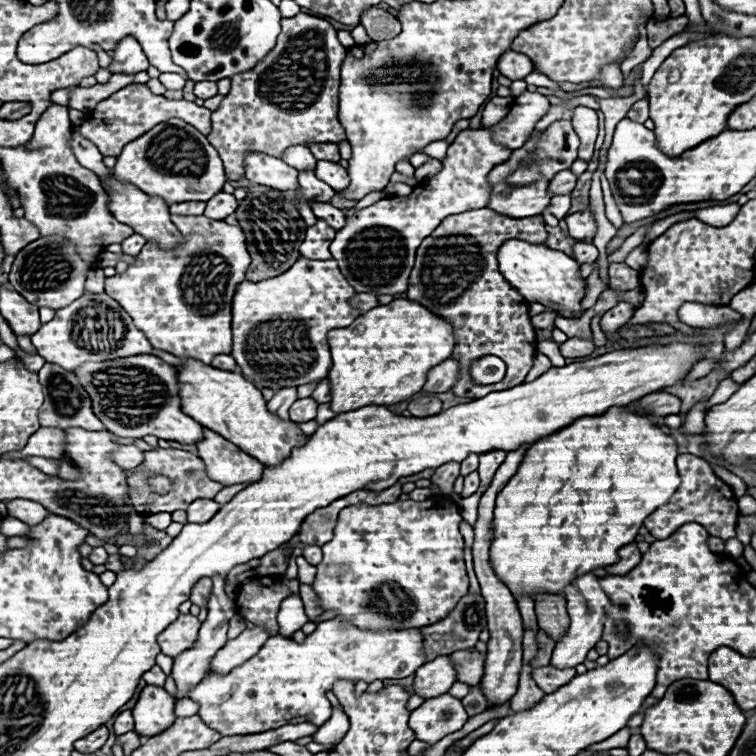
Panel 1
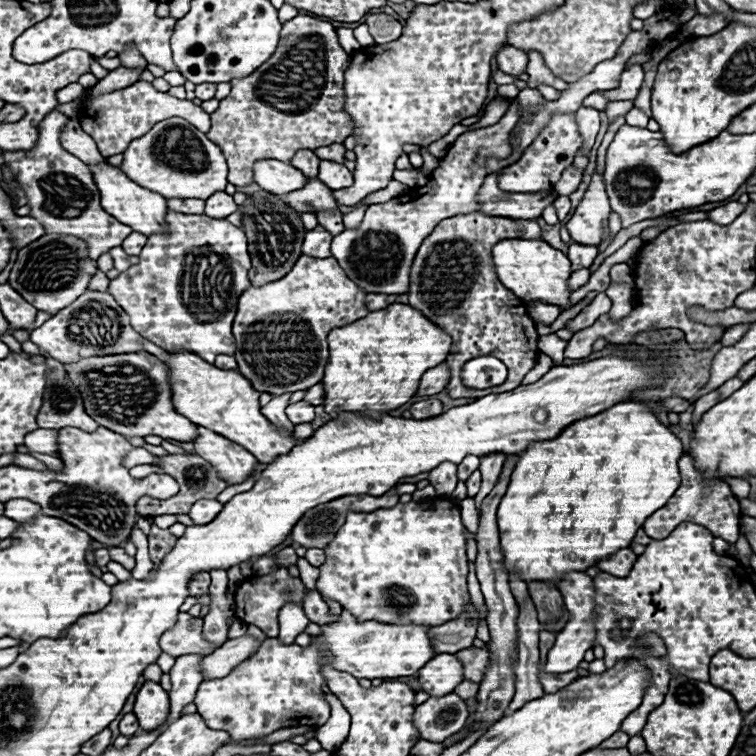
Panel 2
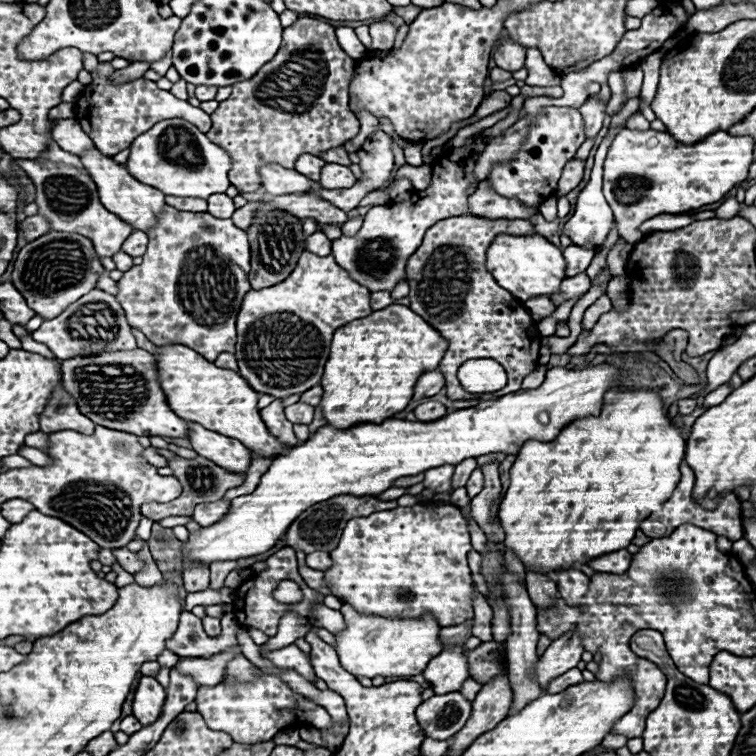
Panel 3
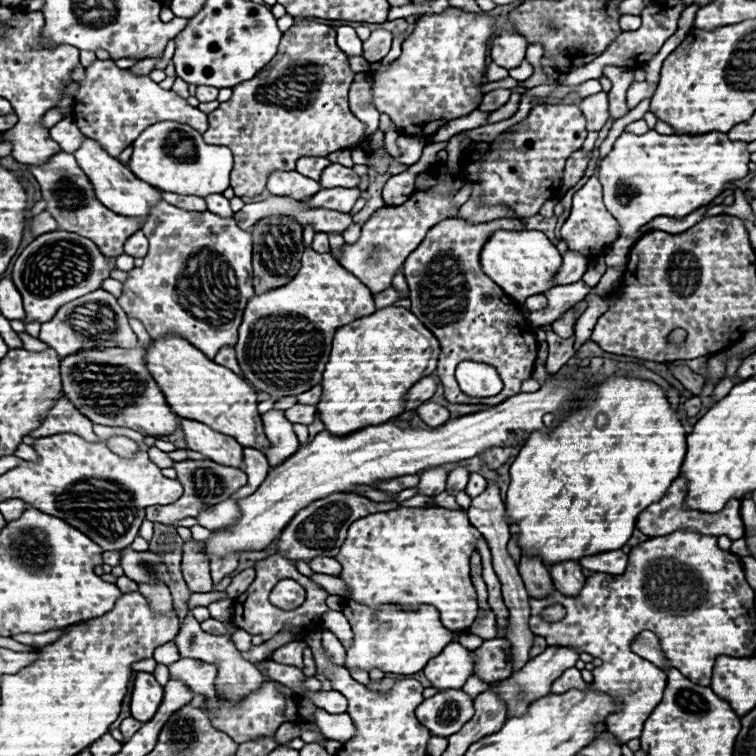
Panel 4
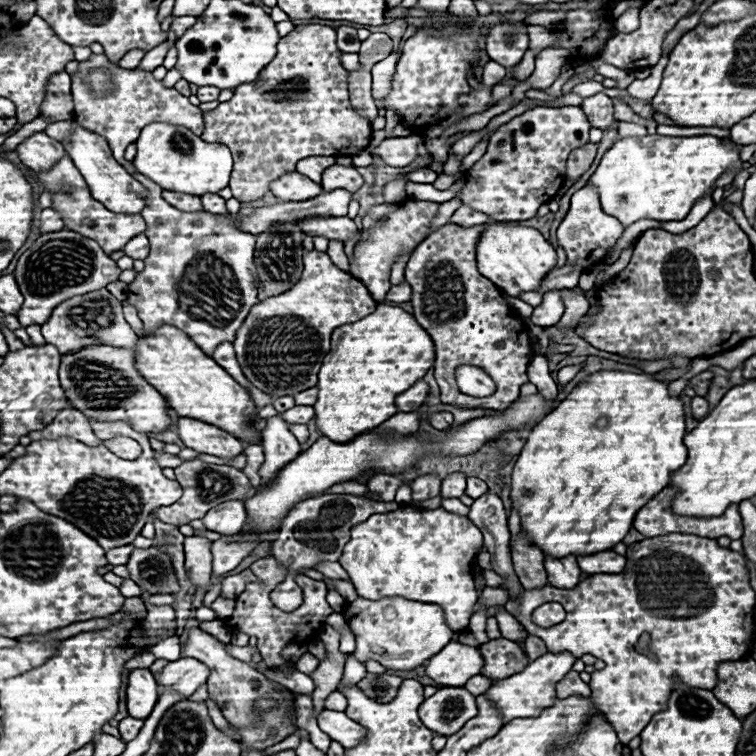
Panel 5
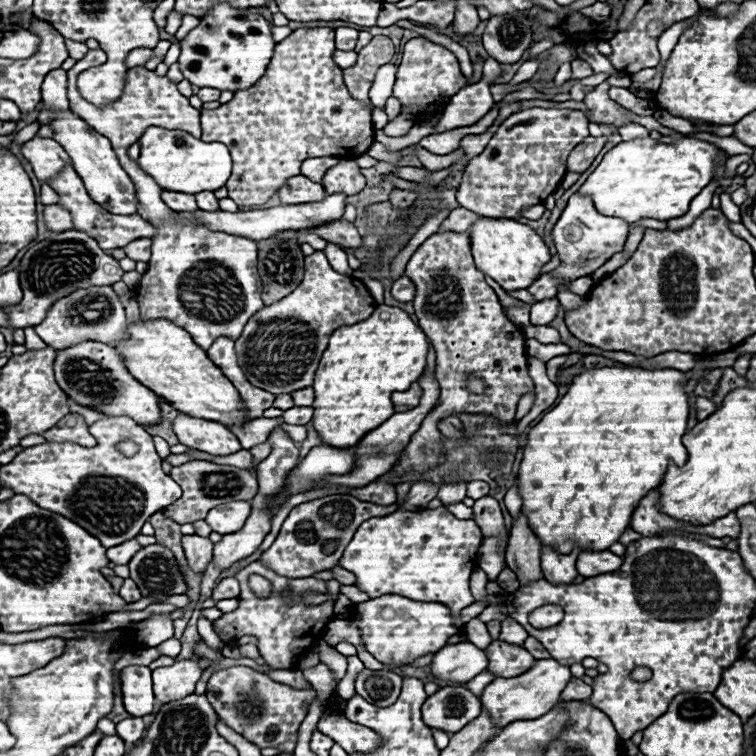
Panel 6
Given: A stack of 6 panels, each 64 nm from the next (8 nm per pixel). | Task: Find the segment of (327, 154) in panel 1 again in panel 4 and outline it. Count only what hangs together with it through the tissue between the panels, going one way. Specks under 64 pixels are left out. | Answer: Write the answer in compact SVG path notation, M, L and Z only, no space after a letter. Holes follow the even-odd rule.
M336 150L334 154L328 154L326 156L330 162L334 162L334 164L342 164L342 166L348 166L348 168L352 168L354 166L354 162L350 160L350 150Z

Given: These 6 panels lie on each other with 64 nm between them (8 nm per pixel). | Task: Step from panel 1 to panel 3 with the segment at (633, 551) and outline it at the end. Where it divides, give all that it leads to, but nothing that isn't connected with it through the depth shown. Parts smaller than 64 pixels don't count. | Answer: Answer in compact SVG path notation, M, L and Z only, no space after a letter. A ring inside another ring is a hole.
M618 550L614 554L604 554L602 558L596 558L594 562L590 562L590 568L594 568L596 572L626 574L626 570L630 568L630 562L632 562L632 554L628 550Z

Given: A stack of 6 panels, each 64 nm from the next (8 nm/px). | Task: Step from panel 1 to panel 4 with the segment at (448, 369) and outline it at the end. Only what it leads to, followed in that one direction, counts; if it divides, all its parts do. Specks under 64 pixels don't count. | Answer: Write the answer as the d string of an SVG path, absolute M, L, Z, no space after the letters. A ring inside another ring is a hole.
M424 376L420 382L416 382L410 388L410 394L406 396L406 410L416 410L422 402L430 400L438 388L438 378Z

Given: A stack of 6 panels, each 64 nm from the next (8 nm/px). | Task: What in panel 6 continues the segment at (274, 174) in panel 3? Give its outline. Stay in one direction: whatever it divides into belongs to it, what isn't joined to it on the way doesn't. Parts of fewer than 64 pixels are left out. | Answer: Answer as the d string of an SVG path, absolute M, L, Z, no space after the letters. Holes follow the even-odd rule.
M300 174L288 178L284 186L278 188L278 196L282 204L298 204L298 202L318 202L318 198L324 198L326 194L318 182L310 182Z

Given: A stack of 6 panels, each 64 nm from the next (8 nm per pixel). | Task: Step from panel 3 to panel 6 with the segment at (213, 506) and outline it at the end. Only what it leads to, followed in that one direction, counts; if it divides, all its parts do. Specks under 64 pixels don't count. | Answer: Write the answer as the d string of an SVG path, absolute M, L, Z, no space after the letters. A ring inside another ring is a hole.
M238 500L238 502L220 504L214 510L210 510L206 516L206 522L214 532L234 534L244 526L248 516L250 516L250 502Z

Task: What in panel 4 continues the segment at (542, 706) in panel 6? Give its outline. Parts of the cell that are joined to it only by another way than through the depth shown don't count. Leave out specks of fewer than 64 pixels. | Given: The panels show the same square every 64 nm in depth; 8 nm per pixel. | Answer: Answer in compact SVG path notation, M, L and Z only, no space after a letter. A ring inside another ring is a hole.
M552 646L552 648L546 648L540 656L536 656L534 660L530 660L522 672L518 674L512 674L510 678L502 680L498 684L498 692L502 694L502 698L506 698L506 704L508 704L508 716L514 716L514 714L524 714L526 712L526 706L530 706L530 702L542 698L548 694L552 682L568 668L574 668L576 662L578 662L580 654L574 650L574 648L562 648L562 646Z

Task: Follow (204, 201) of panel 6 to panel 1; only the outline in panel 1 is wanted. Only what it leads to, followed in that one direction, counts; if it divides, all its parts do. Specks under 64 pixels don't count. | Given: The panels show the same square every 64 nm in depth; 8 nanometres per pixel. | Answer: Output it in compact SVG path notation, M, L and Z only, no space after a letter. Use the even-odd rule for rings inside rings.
M218 192L214 198L210 198L204 216L212 218L212 220L224 220L226 216L234 214L236 208L238 208L238 200L232 194Z

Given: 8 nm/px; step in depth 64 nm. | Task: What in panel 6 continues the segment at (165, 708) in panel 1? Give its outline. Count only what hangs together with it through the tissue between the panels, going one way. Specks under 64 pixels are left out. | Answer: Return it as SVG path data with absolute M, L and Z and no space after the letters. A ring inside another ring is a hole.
M128 666L120 672L124 708L132 716L146 716L154 708L152 678L148 666Z

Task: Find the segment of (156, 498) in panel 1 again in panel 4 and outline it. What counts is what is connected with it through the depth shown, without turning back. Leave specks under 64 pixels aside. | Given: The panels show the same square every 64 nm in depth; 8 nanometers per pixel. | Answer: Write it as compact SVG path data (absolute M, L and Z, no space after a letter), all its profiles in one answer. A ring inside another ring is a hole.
M182 460L174 462L174 470L178 472L178 480L184 486L184 494L180 500L166 504L166 506L148 506L146 508L146 518L150 522L160 522L160 524L172 524L182 518L196 518L198 510L202 506L214 506L214 502L222 502L222 498L228 498L232 492L236 492L240 486L246 484L246 474L242 470L230 470L230 466L218 466L216 462L210 460Z

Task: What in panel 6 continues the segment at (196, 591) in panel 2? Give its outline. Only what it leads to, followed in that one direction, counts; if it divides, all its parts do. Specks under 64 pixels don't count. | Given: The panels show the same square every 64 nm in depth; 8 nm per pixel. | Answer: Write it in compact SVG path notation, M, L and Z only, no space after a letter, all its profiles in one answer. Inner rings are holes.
M192 534L192 536L184 536L182 538L182 546L184 546L184 552L186 552L186 558L188 558L188 566L198 572L198 574L204 574L208 564L212 562L212 542L204 536L198 536L198 534Z

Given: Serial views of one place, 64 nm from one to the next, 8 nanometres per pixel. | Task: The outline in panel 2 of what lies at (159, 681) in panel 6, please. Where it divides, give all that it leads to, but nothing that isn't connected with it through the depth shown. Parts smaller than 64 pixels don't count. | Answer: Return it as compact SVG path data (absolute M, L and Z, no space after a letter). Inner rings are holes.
M250 634L224 642L222 648L218 648L216 652L208 654L202 660L204 680L206 678L224 678L226 674L230 674L230 670L234 670L234 666L238 666L240 662L250 658L250 654L254 654L254 650L258 646L260 646L260 642Z

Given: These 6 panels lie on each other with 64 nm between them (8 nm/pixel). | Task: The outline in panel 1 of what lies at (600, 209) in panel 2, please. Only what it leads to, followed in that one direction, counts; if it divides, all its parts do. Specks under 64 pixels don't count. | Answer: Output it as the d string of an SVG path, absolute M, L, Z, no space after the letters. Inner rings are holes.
M574 212L570 216L564 218L566 224L568 224L568 232L572 238L578 238L578 240L586 240L592 242L594 234L596 234L596 220L592 216L592 212Z

